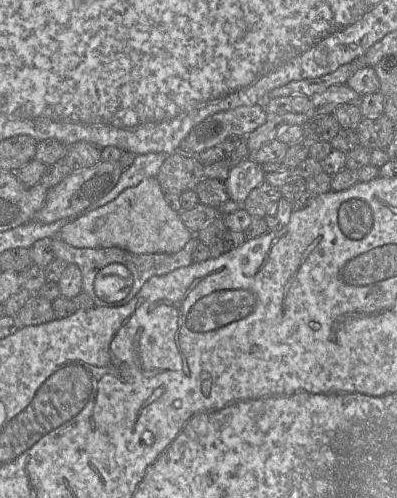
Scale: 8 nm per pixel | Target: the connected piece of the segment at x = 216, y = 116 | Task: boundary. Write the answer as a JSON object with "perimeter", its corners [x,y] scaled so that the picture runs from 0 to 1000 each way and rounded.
{"perimeter":[[[657,209],[539,227],[489,253],[438,307],[499,311],[554,291],[574,275],[622,275],[673,237],[668,215]]]}

